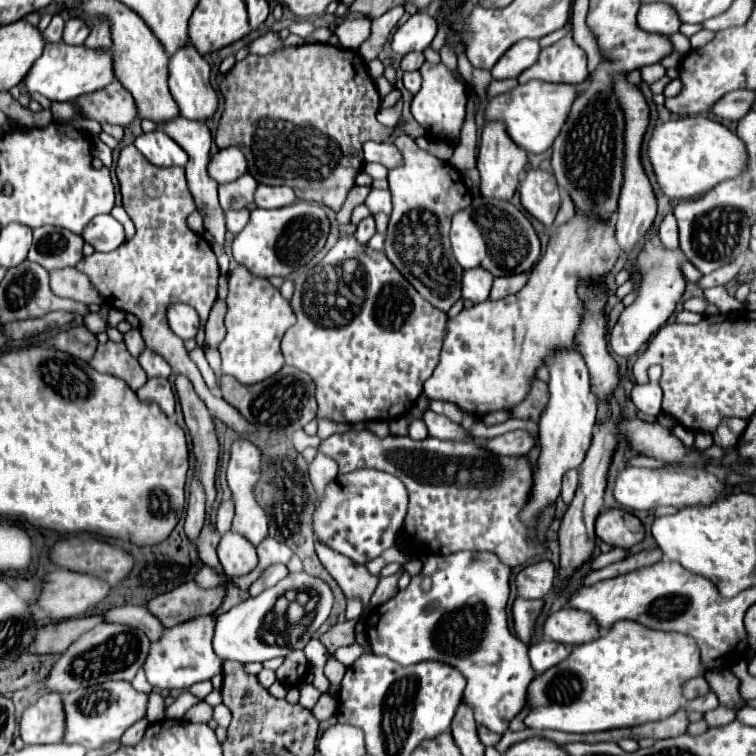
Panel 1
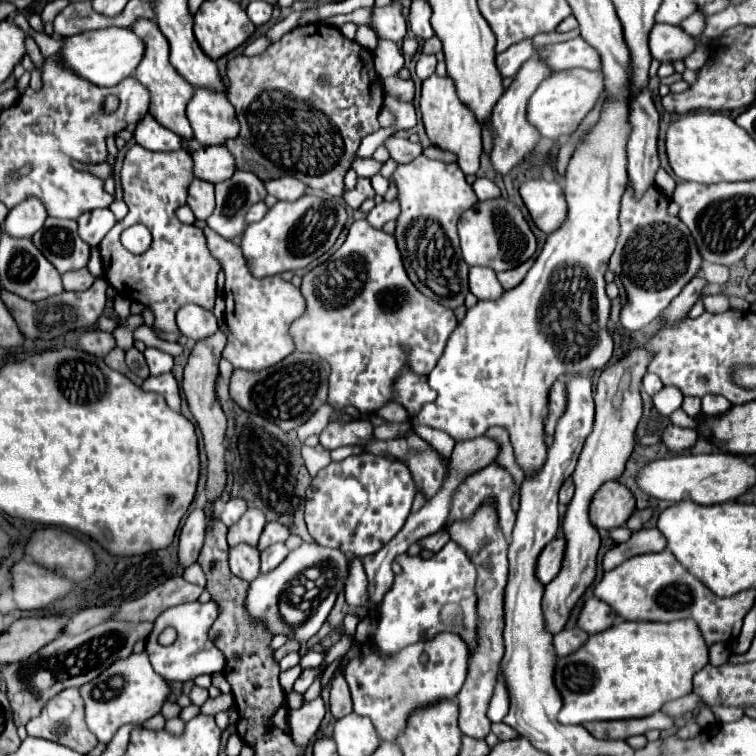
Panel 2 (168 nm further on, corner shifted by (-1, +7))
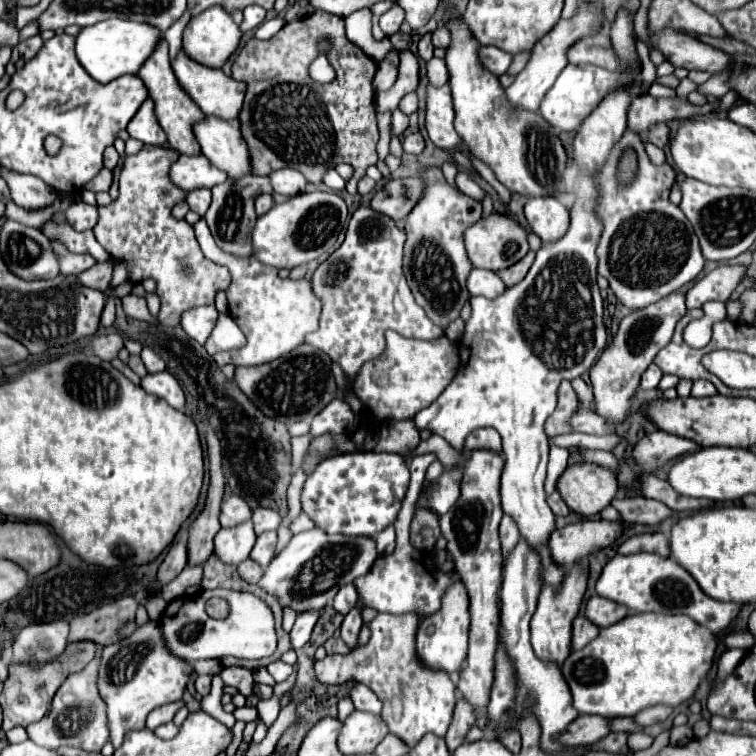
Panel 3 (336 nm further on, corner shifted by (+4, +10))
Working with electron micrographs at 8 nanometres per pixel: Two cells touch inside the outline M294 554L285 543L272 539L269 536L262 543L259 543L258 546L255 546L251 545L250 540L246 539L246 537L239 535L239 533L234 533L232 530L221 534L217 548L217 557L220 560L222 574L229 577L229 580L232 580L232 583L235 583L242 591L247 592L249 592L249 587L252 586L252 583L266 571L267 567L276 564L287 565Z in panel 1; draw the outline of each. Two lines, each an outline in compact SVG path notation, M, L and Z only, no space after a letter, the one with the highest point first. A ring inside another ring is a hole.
M232 530L221 534L217 557L220 560L222 574L229 577L229 580L250 574L258 564L256 546Z
M269 536L256 546L256 550L258 564L256 564L255 569L250 571L250 574L242 575L232 580L232 583L235 583L242 591L249 592L249 587L261 577L267 567L276 564L287 565L288 561L295 554L285 543L272 539Z

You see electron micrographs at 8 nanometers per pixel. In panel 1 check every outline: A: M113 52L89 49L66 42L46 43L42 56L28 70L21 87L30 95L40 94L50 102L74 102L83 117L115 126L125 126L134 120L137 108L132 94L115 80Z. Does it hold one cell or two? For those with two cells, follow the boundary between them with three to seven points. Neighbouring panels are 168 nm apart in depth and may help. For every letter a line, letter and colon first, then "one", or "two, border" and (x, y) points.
A: two, border (114, 80), (93, 91), (72, 101)

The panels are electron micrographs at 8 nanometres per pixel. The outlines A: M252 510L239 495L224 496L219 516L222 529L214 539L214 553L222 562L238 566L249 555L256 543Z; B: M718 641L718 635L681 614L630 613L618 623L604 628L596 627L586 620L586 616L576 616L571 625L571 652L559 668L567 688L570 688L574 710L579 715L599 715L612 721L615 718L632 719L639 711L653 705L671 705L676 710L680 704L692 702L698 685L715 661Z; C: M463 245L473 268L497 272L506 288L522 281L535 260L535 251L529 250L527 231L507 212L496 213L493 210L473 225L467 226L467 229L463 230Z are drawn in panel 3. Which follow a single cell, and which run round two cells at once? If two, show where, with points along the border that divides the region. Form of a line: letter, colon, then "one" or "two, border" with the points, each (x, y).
A: two, border (250, 518), (233, 526), (223, 528)
B: two, border (600, 628), (592, 640), (583, 647), (571, 651)
C: two, border (529, 250), (516, 262), (501, 268), (497, 272)

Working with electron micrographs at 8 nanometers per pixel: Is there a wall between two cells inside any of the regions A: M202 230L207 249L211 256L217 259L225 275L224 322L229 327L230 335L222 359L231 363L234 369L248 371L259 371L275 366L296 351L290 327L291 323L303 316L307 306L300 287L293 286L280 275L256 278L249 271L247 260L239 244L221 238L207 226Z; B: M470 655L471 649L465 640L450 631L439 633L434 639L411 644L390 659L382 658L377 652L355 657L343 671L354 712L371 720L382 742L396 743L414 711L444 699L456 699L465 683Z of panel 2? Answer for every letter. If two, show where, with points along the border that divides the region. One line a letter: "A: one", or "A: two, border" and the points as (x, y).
A: one
B: one

